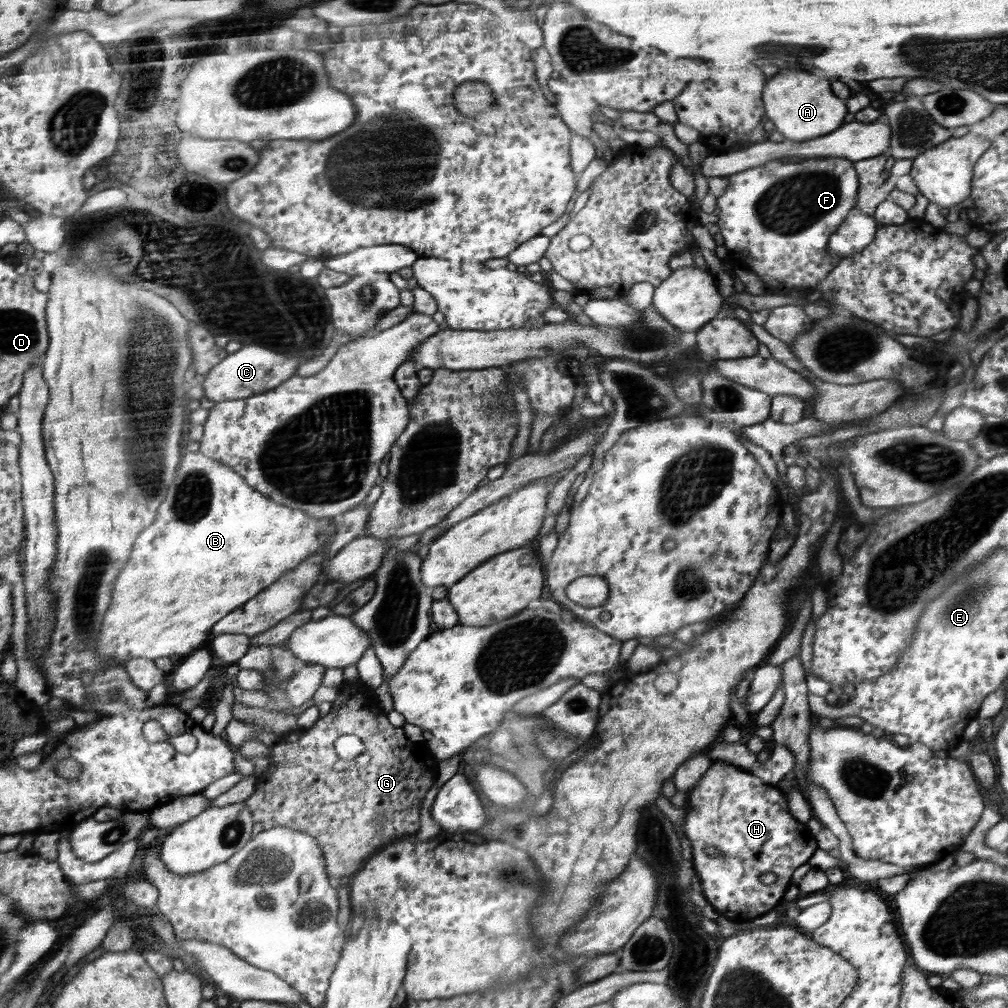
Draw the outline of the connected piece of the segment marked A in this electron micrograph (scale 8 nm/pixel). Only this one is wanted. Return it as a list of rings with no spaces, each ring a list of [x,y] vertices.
[[[782,70],[774,78],[766,80],[766,88],[762,90],[765,114],[774,123],[775,130],[788,139],[807,141],[834,132],[846,118],[846,104],[832,94],[830,86],[830,80],[816,74]]]

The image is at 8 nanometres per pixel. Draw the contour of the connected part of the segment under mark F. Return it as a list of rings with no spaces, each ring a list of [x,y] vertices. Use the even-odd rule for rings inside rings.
[[[816,157],[800,162],[776,159],[727,179],[725,192],[717,198],[717,224],[724,237],[723,245],[737,265],[754,272],[764,281],[766,293],[790,295],[795,290],[812,291],[830,276],[831,270],[844,257],[828,253],[828,240],[856,206],[859,176],[855,161],[840,157]]]

